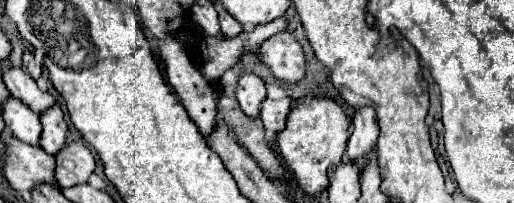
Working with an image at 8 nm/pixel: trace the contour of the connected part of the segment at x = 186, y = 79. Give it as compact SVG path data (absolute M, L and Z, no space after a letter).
M161 40L159 42L159 52L161 52L163 60L165 60L165 72L167 72L169 84L173 86L173 90L179 96L181 104L185 106L185 110L189 112L191 120L197 124L197 128L203 134L203 138L207 138L209 134L213 134L215 124L217 124L217 102L215 102L213 88L201 76L201 72L195 68L195 64L191 62L191 58L183 50L183 46L179 46L177 40Z

